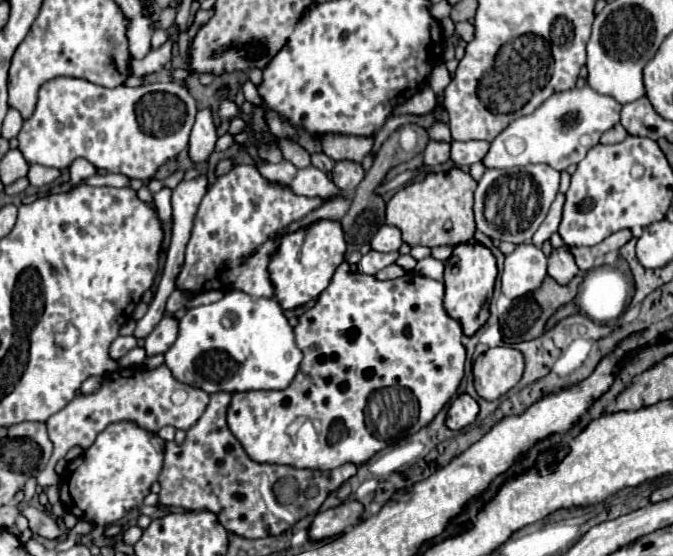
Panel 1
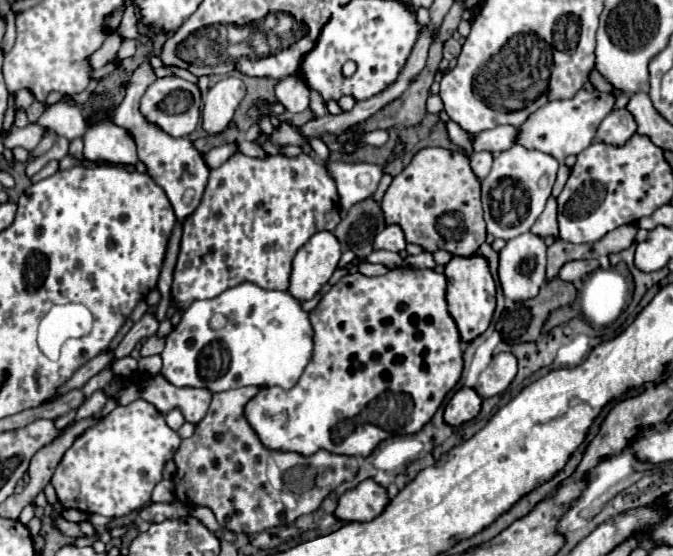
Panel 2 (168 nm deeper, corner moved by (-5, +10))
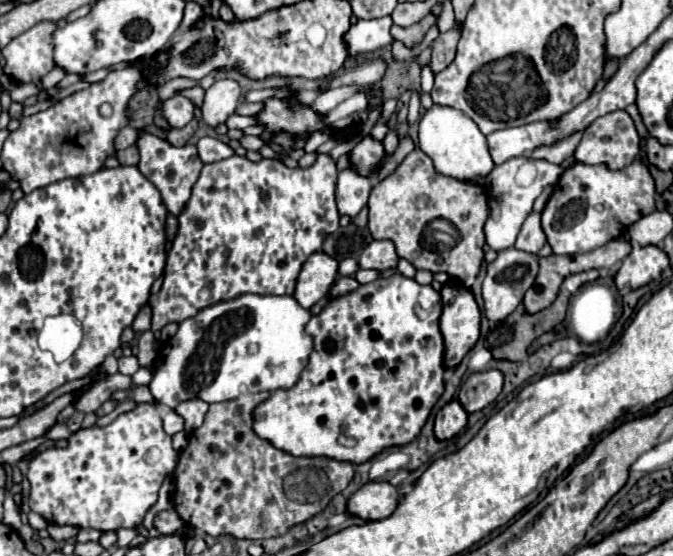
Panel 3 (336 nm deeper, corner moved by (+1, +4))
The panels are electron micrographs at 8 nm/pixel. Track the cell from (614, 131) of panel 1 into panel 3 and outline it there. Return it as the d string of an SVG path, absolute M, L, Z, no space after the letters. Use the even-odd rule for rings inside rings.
M617 110L617 112L609 112L601 118L597 118L583 132L583 138L581 138L579 146L575 148L573 158L575 158L575 162L581 162L581 164L605 164L609 170L623 170L639 156L639 142L641 142L641 138L635 130L631 116L625 110Z

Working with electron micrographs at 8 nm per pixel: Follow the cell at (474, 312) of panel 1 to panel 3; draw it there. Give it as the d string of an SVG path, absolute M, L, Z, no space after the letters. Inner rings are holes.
M455 280L443 286L441 296L443 296L441 336L445 342L443 362L445 368L455 368L479 338L481 312L471 290L459 286Z

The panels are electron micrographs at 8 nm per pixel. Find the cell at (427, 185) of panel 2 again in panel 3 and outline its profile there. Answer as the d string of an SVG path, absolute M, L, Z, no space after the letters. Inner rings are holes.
M415 148L393 174L373 186L367 208L371 236L391 240L399 258L409 260L417 270L445 272L461 282L479 274L485 246L483 226L489 216L489 196L483 184L437 174L429 156Z

